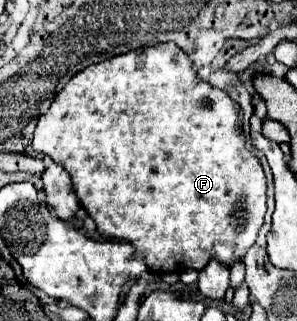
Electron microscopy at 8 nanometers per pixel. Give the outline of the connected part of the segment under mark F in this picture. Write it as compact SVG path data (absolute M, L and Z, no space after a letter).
M163 42L163 44L155 44L155 46L129 50L125 54L113 56L105 62L91 64L83 72L77 72L67 82L67 86L59 92L59 96L53 100L47 114L43 114L39 118L37 128L35 128L35 136L33 136L33 150L49 156L53 162L61 164L69 172L69 176L73 180L73 190L75 190L81 206L95 220L97 232L103 238L131 242L135 246L135 256L143 258L147 268L153 274L159 274L159 276L169 274L169 272L181 274L189 268L201 270L213 258L225 266L231 266L237 260L243 260L247 250L257 240L259 228L263 226L263 216L267 210L267 206L265 206L265 192L267 192L265 172L263 172L257 156L253 156L245 148L241 118L243 118L241 106L235 100L231 100L223 90L213 88L209 82L203 82L197 76L193 62L185 50L181 50L175 42Z

